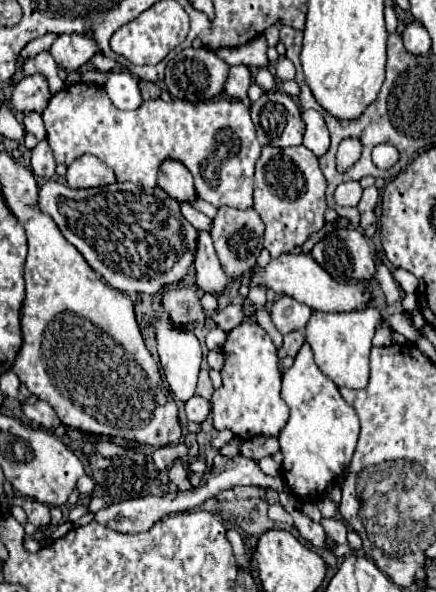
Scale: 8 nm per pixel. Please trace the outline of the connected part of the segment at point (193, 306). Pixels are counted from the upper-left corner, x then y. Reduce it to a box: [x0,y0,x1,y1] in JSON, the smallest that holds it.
[163,286,205,328]

